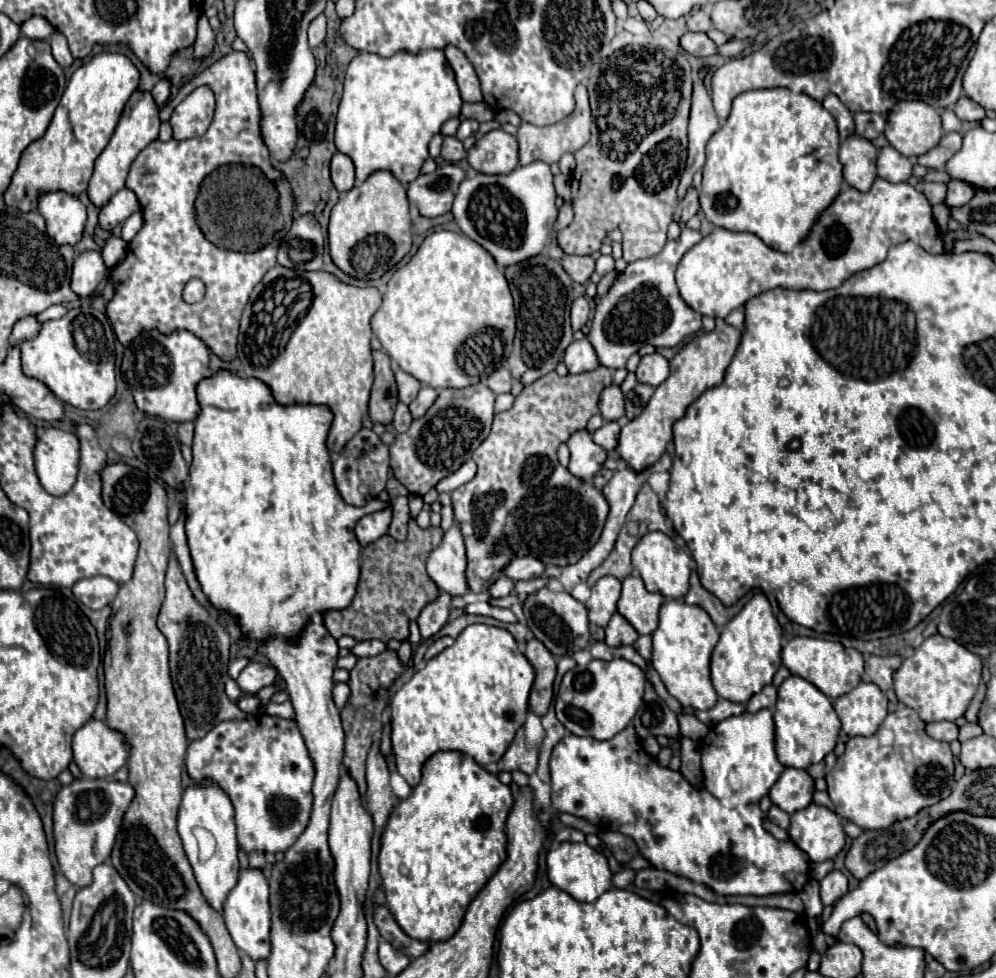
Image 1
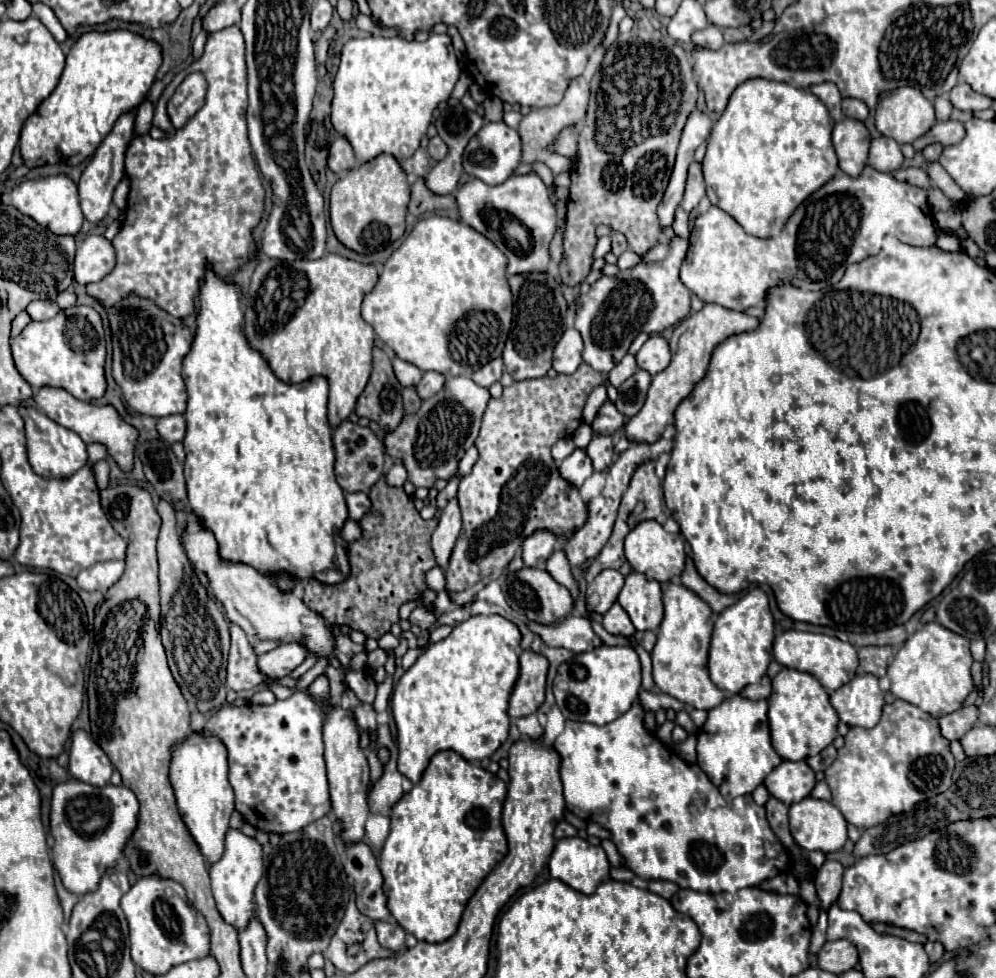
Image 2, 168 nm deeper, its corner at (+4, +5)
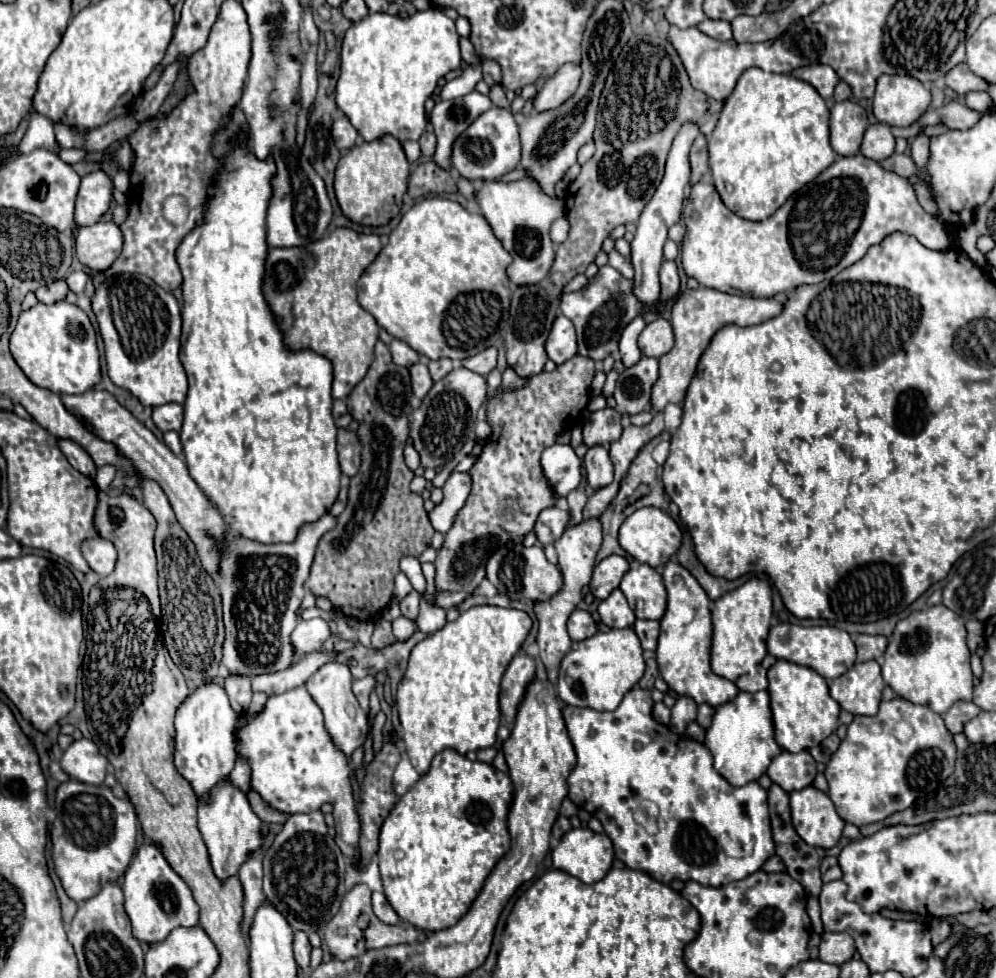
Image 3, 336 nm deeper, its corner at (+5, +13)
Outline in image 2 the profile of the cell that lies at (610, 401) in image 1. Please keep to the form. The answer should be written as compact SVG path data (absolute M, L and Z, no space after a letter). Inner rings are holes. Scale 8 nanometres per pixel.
M605 400L591 426L593 426L595 434L613 434L615 430L623 428L625 420L627 418L615 408L615 404L611 400Z

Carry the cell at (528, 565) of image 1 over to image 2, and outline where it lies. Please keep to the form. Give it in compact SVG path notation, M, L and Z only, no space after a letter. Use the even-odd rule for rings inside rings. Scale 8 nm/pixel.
M539 532L539 534L533 534L531 538L525 538L523 546L521 546L521 558L523 558L525 566L543 568L547 558L553 552L555 540L557 538L553 534L547 534L547 532Z

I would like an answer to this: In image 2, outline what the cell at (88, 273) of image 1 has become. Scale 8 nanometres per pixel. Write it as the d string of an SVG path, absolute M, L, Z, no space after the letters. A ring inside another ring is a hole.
M87 236L77 248L73 274L77 284L91 284L105 278L115 266L115 250L103 236Z

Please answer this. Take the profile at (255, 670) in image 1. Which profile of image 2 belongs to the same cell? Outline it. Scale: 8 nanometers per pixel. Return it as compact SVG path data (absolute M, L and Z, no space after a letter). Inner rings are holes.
M281 644L275 650L261 654L257 660L257 668L267 678L283 678L289 676L289 672L297 668L305 658L307 658L307 650L303 650L303 646Z

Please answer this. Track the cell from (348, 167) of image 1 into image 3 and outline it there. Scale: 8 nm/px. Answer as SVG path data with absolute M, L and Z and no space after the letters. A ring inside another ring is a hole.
M342 116L342 118L338 118L338 120L334 122L334 126L332 126L332 138L334 138L334 142L336 142L336 146L338 146L340 150L348 150L348 148L352 148L352 146L356 144L358 132L356 132L356 128L350 124L350 120L348 120L346 116Z

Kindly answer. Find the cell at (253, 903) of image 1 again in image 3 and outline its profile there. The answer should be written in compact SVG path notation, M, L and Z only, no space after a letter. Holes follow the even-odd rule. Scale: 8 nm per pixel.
M230 780L218 782L204 800L198 804L198 828L204 836L204 842L208 846L210 862L214 868L214 874L224 880L232 874L238 874L242 866L242 858L254 850L254 846L262 844L262 838L258 838L258 826L262 826L260 818L252 812L246 792L236 788Z

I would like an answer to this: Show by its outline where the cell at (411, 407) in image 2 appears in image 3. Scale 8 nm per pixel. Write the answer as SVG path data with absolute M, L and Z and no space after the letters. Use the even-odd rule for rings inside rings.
M418 362L410 368L410 374L412 374L412 390L414 390L414 396L418 400L422 400L430 388L432 388L432 378L430 378L430 372L428 372L428 366L426 362Z

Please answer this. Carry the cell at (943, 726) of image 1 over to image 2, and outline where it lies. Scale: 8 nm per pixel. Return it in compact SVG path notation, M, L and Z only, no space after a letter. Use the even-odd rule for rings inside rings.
M971 706L971 708L959 708L947 716L941 716L939 718L941 734L947 740L959 740L969 728L977 724L977 714L979 714L977 708Z

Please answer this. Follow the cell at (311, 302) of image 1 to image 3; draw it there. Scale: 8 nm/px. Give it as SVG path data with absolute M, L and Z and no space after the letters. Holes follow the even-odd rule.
M336 228L322 240L298 248L270 248L264 276L264 296L276 314L290 350L310 348L334 364L332 396L346 398L364 378L374 358L380 326L356 300L356 282L382 248L378 234Z

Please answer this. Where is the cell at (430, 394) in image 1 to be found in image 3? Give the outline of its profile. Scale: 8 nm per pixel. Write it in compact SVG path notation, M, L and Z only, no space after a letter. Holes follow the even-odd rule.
M440 358L440 360L432 360L428 362L428 368L430 368L430 376L434 382L442 380L452 368L454 368L454 360L450 358Z

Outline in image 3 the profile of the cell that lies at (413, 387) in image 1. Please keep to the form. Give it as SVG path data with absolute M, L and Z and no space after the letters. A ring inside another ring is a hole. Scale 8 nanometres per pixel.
M392 340L392 344L390 344L390 352L392 352L392 360L398 364L398 366L406 366L406 368L410 368L410 366L414 366L416 362L420 362L420 354L414 350L414 348L410 348L406 342L402 342L402 340Z

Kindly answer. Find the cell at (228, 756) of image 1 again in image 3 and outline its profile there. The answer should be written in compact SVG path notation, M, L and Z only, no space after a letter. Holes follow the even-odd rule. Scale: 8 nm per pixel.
M304 686L280 696L270 696L264 710L238 730L236 752L250 762L252 790L256 790L272 808L300 814L318 810L326 802L332 804L336 816L336 844L350 862L358 860L360 822L356 814L354 784L350 780L350 760L332 742L324 728L322 710L318 710Z

